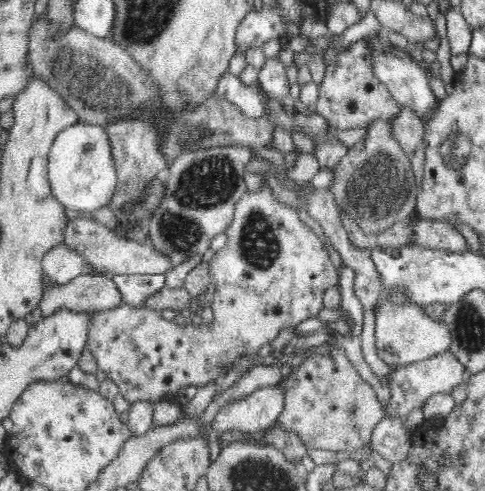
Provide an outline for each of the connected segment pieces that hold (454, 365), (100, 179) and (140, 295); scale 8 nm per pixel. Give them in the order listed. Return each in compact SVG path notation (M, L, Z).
M450 350L436 354L426 360L395 366L390 372L390 400L385 404L385 414L398 416L398 418L405 420L407 414L413 412L414 408L421 410L425 400L430 396L440 394L440 392L450 393L455 386L462 383L464 372L466 372L465 366Z
M81 121L65 130L62 130L54 139L50 148L47 166L47 178L52 194L71 212L71 214L85 214L102 208L108 204L115 193L117 172L112 154L109 135L102 125L82 123Z
M116 274L112 276L122 302L130 306L145 306L146 300L165 286L164 274Z

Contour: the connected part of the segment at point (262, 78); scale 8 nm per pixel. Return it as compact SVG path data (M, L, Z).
M278 55L275 58L268 58L264 68L260 68L258 83L266 93L276 97L289 114L294 112L293 108L296 103L290 95L286 69Z

